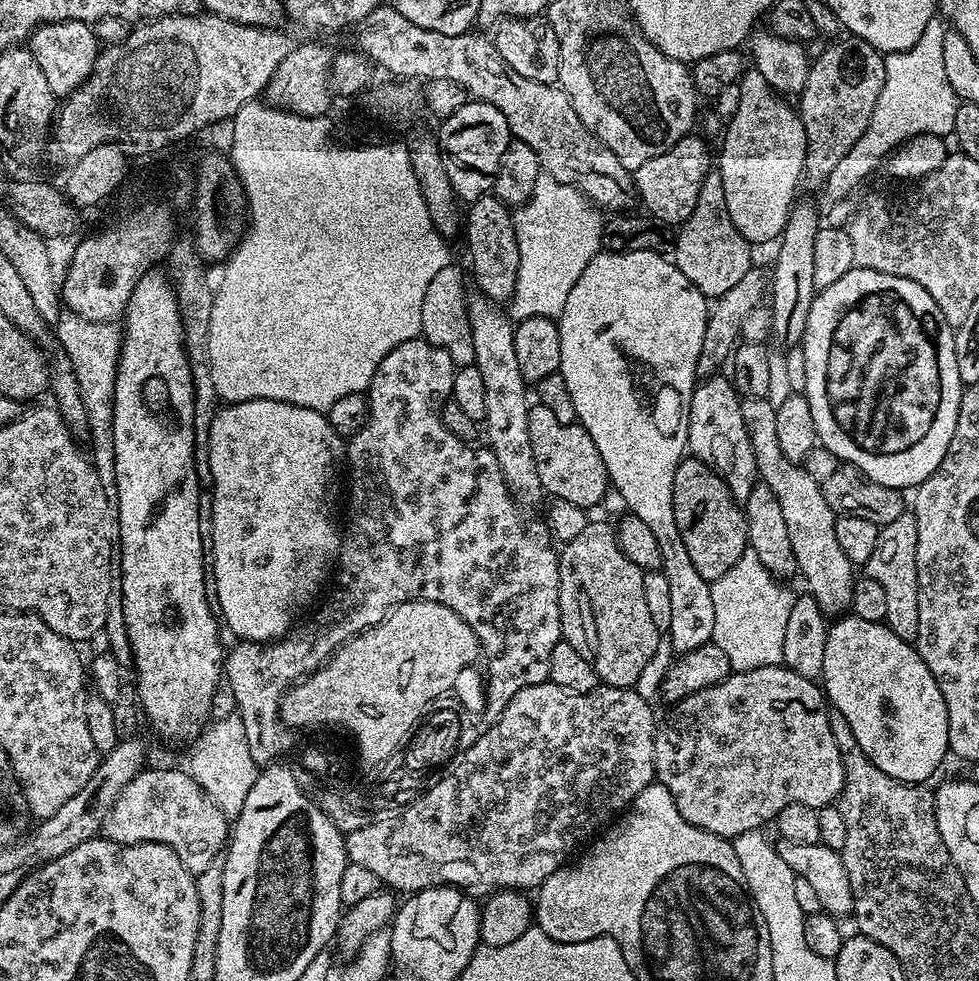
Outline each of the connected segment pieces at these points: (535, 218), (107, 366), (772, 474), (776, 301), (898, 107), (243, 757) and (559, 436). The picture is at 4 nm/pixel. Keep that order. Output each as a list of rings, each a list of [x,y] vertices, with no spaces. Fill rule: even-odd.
[[[541,174],[536,179],[528,201],[519,205],[514,212],[520,261],[510,301],[510,316],[513,321],[519,322],[528,318],[556,320],[560,317],[566,306],[566,298],[570,298],[570,290],[574,290],[574,282],[582,278],[582,270],[586,270],[586,266],[602,251],[605,221],[600,220],[599,215],[601,213],[592,201],[574,186],[558,182],[547,174]]]
[[[69,308],[59,309],[58,320],[54,322],[54,334],[57,339],[64,337],[65,352],[71,360],[75,377],[84,396],[87,408],[87,429],[90,430],[90,444],[98,444],[103,448],[103,468],[97,468],[99,480],[105,484],[116,481],[116,455],[114,454],[113,432],[113,386],[116,379],[116,367],[119,364],[120,346],[122,343],[121,329],[114,324],[104,325],[90,323]]]
[[[744,398],[740,405],[746,430],[750,434],[750,446],[754,450],[759,479],[768,484],[770,490],[774,490],[778,506],[782,506],[782,519],[790,530],[790,546],[794,546],[799,575],[804,575],[808,583],[807,591],[816,599],[825,616],[839,617],[852,607],[854,565],[850,558],[846,558],[842,546],[838,546],[838,537],[834,535],[836,512],[830,510],[826,494],[822,494],[820,489],[820,481],[810,478],[804,467],[782,454],[782,445],[778,442],[776,408],[770,406],[767,398]]]
[[[793,203],[784,233],[778,237],[780,253],[776,256],[772,276],[770,274],[773,331],[776,336],[780,335],[788,346],[796,346],[803,341],[806,318],[810,314],[812,299],[816,297],[818,291],[814,286],[814,238],[818,238],[822,220],[820,220],[819,210],[814,205],[800,203]]]
[[[934,18],[926,22],[926,30],[922,30],[922,38],[910,46],[905,52],[890,52],[884,57],[886,66],[886,82],[882,86],[882,94],[878,94],[878,106],[874,106],[874,114],[870,118],[870,126],[866,126],[866,134],[850,146],[850,152],[834,170],[830,170],[830,178],[826,185],[828,196],[832,200],[844,200],[876,167],[881,167],[882,161],[903,142],[919,134],[948,138],[956,131],[956,115],[960,109],[961,101],[954,94],[950,82],[946,82],[946,66],[942,62],[942,42],[946,24],[943,19]]]
[[[232,714],[225,720],[215,720],[211,721],[203,737],[204,745],[192,756],[190,774],[199,782],[200,788],[223,809],[225,815],[232,818],[242,810],[246,794],[250,794],[252,784],[257,778],[258,767],[252,761],[252,752],[248,749],[250,740],[245,735],[239,715]]]
[[[537,403],[528,409],[528,434],[540,487],[549,497],[574,502],[574,506],[592,510],[610,492],[610,481],[604,470],[602,454],[598,454],[598,446],[594,446],[590,434],[579,423],[558,422],[558,418],[554,418],[546,406]]]

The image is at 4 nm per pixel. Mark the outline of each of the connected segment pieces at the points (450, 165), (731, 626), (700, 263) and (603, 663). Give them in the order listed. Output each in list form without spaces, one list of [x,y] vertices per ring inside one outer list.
[[[469,99],[454,114],[442,120],[438,143],[444,154],[446,172],[452,182],[457,197],[461,201],[471,202],[480,196],[489,195],[496,187],[496,175],[502,162],[502,154],[506,154],[506,146],[510,139],[508,123],[493,104],[485,100]]]
[[[750,550],[744,551],[742,558],[722,574],[722,578],[711,581],[712,597],[714,598],[714,630],[712,631],[711,643],[722,654],[726,654],[728,667],[732,672],[745,672],[746,670],[758,670],[762,666],[783,665],[782,641],[786,635],[786,621],[790,618],[790,606],[792,605],[793,593],[779,588],[771,572],[758,562],[758,554]]]
[[[719,171],[709,172],[702,186],[702,194],[694,206],[694,214],[685,220],[676,236],[676,256],[674,263],[703,296],[718,298],[728,290],[738,286],[738,282],[753,268],[753,245],[734,226],[730,210],[726,210],[726,198],[722,190]]]
[[[590,522],[586,526],[586,530],[582,530],[582,534],[578,534],[578,538],[574,538],[566,545],[563,545],[562,551],[558,556],[560,566],[560,591],[568,594],[572,592],[572,596],[576,599],[576,612],[580,615],[580,628],[584,631],[584,644],[586,655],[592,662],[592,668],[596,672],[596,679],[601,685],[609,688],[632,688],[640,680],[640,675],[648,668],[648,663],[656,656],[656,651],[660,648],[660,636],[662,640],[661,629],[654,626],[653,620],[650,618],[650,610],[646,607],[646,598],[644,597],[644,575],[642,570],[634,562],[630,562],[630,558],[626,558],[626,554],[620,548],[620,541],[617,533],[612,532],[604,524],[596,524]]]

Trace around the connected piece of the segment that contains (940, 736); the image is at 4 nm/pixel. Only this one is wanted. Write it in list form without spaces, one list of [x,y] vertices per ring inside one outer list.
[[[851,614],[836,623],[828,629],[822,673],[822,687],[829,705],[835,711],[837,708],[841,718],[848,723],[857,746],[864,751],[861,752],[863,759],[878,766],[882,774],[890,774],[890,778],[898,778],[907,784],[928,782],[939,770],[944,756],[949,755],[948,711],[934,674],[930,674],[915,647],[909,641],[898,638],[887,624],[862,622],[862,618]]]

